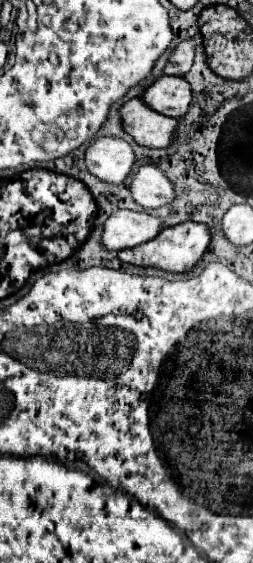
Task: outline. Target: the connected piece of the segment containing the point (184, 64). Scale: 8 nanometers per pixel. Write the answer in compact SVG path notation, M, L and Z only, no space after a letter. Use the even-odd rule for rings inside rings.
M192 40L180 42L174 48L174 52L170 56L170 62L164 68L164 74L168 74L168 76L170 74L172 76L184 76L192 68L192 64L194 64L194 54L196 54L196 50L194 50Z

